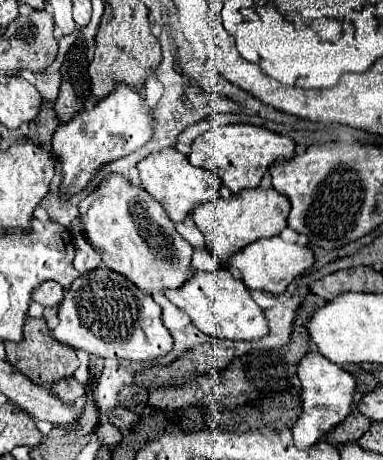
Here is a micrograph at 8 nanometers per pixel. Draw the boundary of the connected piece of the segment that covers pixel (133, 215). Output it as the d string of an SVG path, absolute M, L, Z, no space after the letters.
M110 174L98 186L98 190L94 190L88 198L80 202L80 222L84 236L98 250L104 266L128 278L132 284L140 286L140 290L144 290L148 296L152 296L154 292L180 288L194 274L194 268L190 264L194 248L176 232L174 222L168 218L160 202L156 202L144 188L132 186L120 174Z

